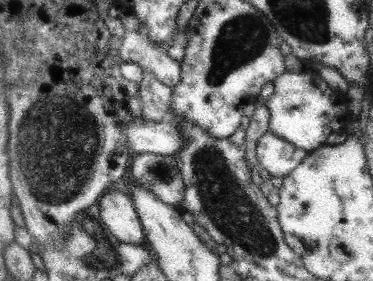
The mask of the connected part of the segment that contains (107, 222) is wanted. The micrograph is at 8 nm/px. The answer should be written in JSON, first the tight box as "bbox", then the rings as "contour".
{"bbox":[97,190,145,247],"contour":[[[110,190],[97,200],[100,224],[117,241],[145,247],[145,236],[130,196],[120,190]]]}

